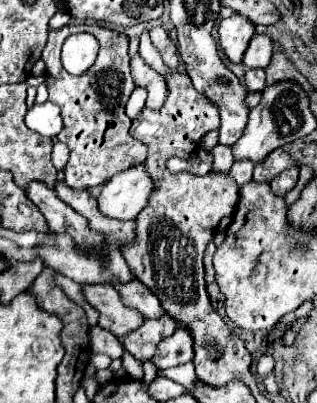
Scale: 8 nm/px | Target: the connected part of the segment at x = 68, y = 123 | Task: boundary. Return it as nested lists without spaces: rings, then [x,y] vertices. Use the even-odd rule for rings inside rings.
[[[72,24],[60,30],[48,30],[48,42],[42,50],[42,60],[46,62],[46,84],[50,92],[48,100],[60,106],[64,120],[64,128],[58,134],[58,140],[70,148],[68,164],[62,170],[68,186],[88,190],[108,182],[108,178],[120,170],[146,160],[148,146],[130,134],[132,120],[126,114],[126,102],[134,90],[126,34],[96,24]],[[74,32],[88,32],[100,42],[96,62],[80,76],[68,74],[60,62],[60,48]]]

